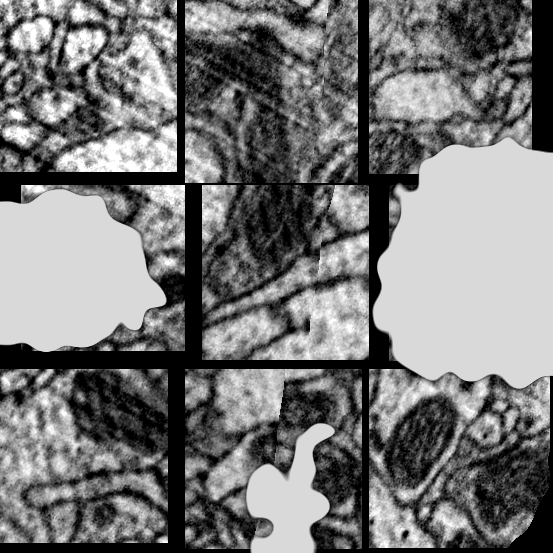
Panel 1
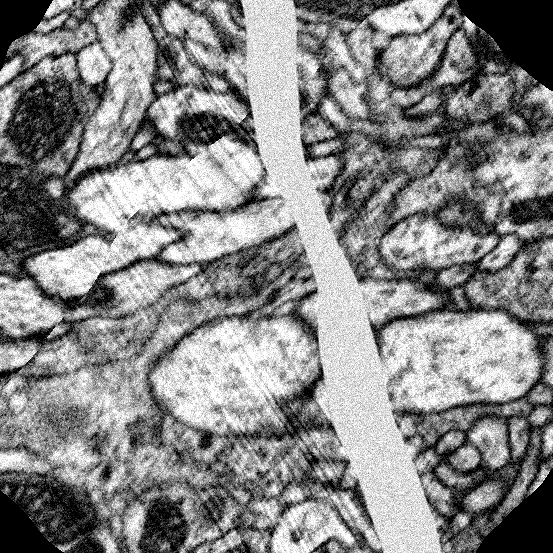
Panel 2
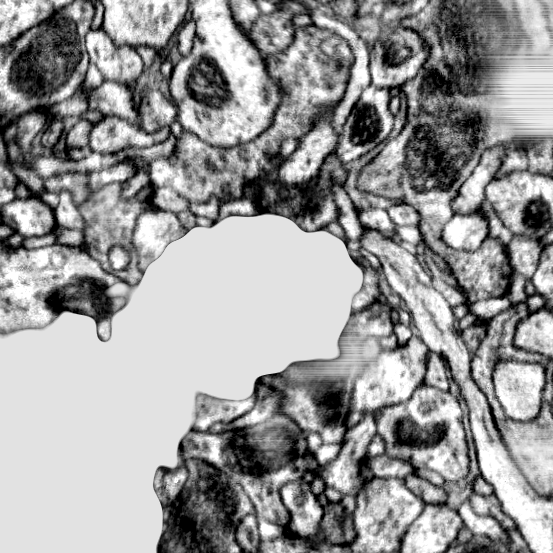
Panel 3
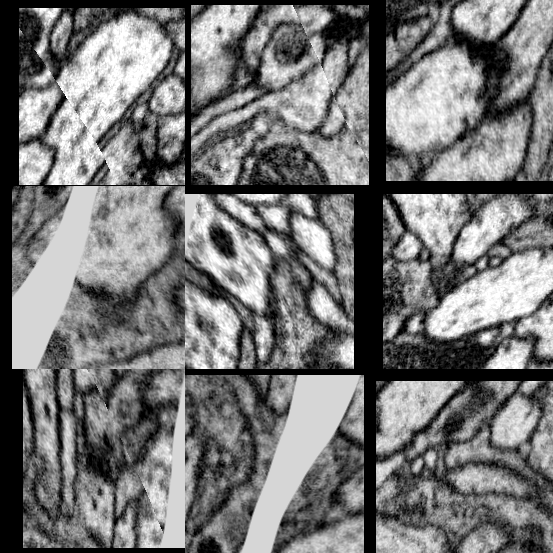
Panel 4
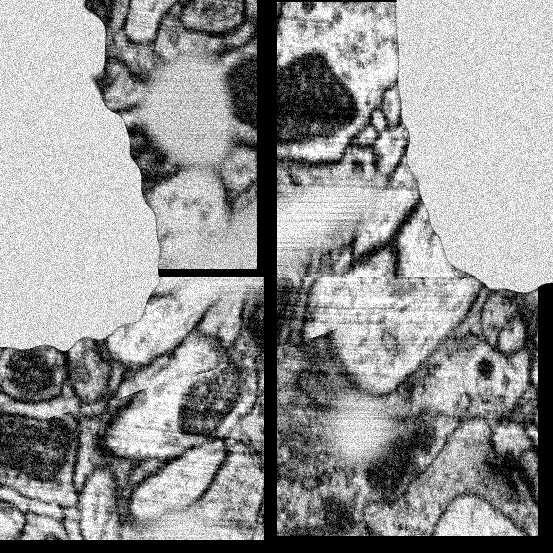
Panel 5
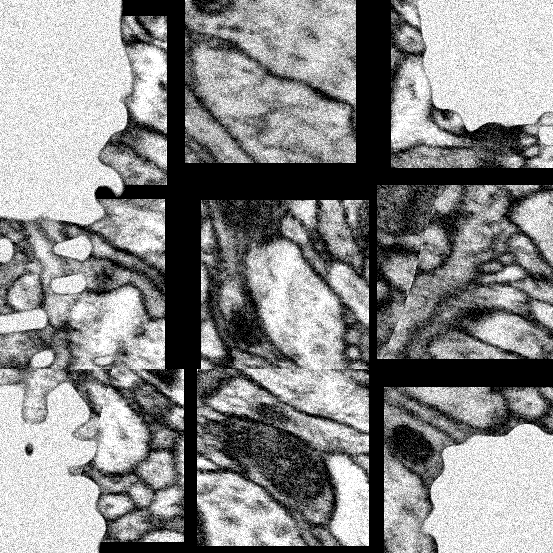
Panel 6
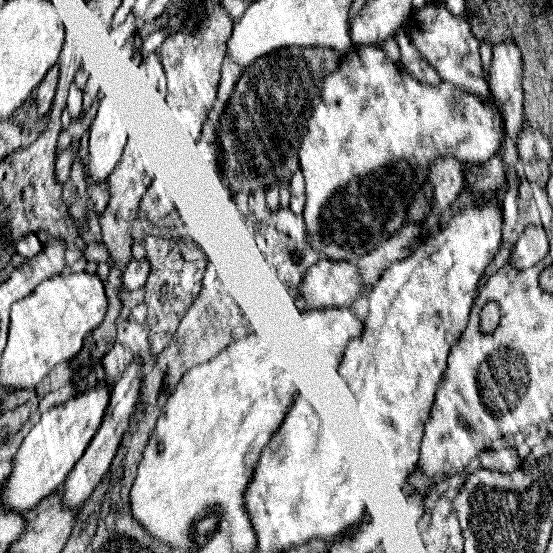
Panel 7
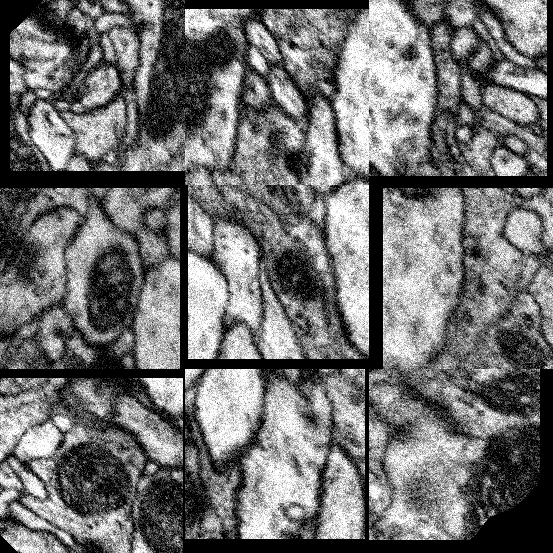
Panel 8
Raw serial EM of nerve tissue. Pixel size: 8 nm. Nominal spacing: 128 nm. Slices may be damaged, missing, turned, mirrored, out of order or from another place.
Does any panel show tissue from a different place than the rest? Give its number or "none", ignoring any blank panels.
3

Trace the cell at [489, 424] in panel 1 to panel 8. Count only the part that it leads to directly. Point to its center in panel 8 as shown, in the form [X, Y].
[17, 413]

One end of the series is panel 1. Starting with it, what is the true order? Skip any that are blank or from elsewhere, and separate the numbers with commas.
1, 5, 8, 2, 4, 6, 7

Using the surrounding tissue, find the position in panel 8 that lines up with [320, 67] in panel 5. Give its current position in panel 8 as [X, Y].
[184, 23]

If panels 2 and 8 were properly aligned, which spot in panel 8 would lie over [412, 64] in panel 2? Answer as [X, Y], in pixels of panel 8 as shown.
[100, 148]

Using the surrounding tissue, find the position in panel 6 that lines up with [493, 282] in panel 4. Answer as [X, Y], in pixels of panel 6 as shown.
[333, 349]

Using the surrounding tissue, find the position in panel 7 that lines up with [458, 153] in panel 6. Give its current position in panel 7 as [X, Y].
[537, 42]

